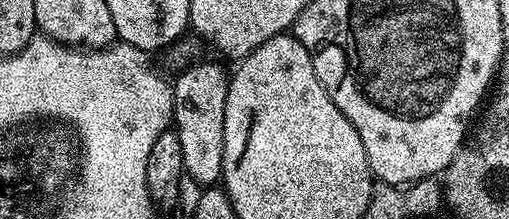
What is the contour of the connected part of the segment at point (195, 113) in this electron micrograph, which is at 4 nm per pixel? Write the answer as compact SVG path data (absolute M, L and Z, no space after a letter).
M214 63L189 64L173 82L173 124L182 148L185 174L199 185L217 184L223 176L225 107L229 76Z

